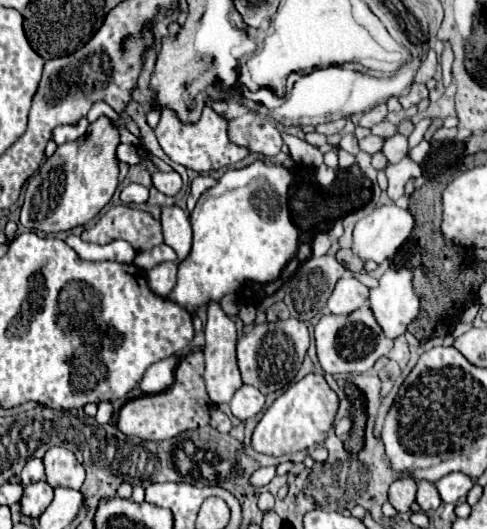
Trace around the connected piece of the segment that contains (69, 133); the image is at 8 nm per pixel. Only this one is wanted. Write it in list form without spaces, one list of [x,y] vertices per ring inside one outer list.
[[[82,117],[78,121],[78,125],[60,125],[54,129],[52,133],[52,139],[56,141],[56,145],[62,145],[62,143],[68,143],[68,141],[76,141],[80,137],[84,137],[88,133],[88,119]]]

